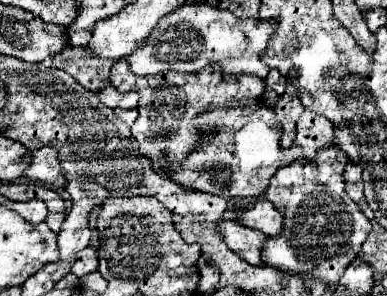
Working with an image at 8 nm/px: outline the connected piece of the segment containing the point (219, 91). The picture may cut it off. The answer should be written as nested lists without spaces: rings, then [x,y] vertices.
[[[124,58],[112,66],[110,82],[118,92],[138,92],[138,120],[132,126],[132,136],[142,146],[142,154],[152,160],[154,166],[160,164],[160,152],[168,152],[172,160],[184,160],[192,150],[192,144],[200,140],[196,128],[192,128],[192,120],[200,112],[208,112],[214,108],[230,108],[230,106],[254,106],[262,100],[264,80],[252,74],[224,76],[222,68],[210,64],[198,72],[160,72],[154,76],[136,76],[130,72]]]

